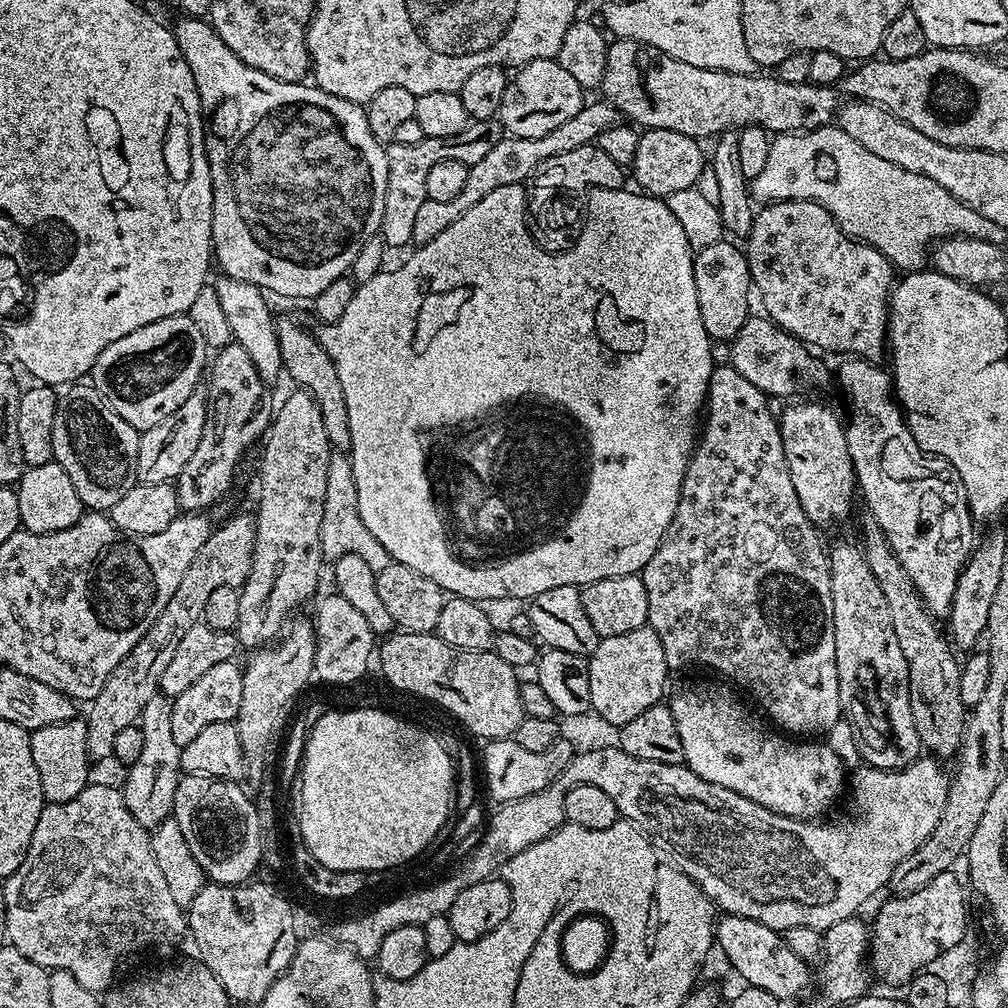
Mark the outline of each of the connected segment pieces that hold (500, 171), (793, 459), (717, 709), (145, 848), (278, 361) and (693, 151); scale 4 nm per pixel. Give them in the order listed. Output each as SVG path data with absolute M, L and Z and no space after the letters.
M585 103L584 108L578 110L578 114L574 114L574 118L562 122L562 126L558 126L558 130L550 130L550 134L546 134L542 138L518 138L505 135L504 139L498 142L498 146L494 146L494 150L490 150L481 160L470 165L466 174L466 183L453 200L434 202L426 199L422 202L422 206L418 206L418 210L414 210L414 222L410 225L412 244L419 246L430 242L430 238L438 238L438 234L442 234L442 230L446 230L446 226L450 226L450 222L454 222L462 214L466 214L466 210L470 210L470 206L478 206L478 202L482 202L482 198L486 198L486 194L498 190L498 186L524 184L536 167L542 162L546 162L546 158L559 152L574 150L578 146L597 140L618 120L618 113L611 104L599 103Z
M816 398L785 403L788 405L784 413L779 413L778 423L790 482L794 482L802 510L806 510L806 518L810 518L812 524L823 526L836 524L851 514L852 499L858 496L858 485L841 417L839 420L826 405L812 399Z
M704 684L670 700L686 767L698 778L726 786L726 790L734 790L783 816L820 818L824 796L836 796L843 788L845 791L845 762L827 742L815 744L812 738L793 738L769 726L759 715L752 716L735 696L737 693L728 688Z
M89 783L87 788L78 794L78 798L70 798L70 802L61 804L45 803L42 814L38 818L38 826L34 826L34 838L30 838L30 850L26 850L26 858L12 876L3 881L2 895L6 898L6 922L3 931L8 931L7 943L26 954L30 962L38 962L38 966L57 972L64 970L74 974L79 984L86 990L97 994L107 993L113 987L116 967L120 960L127 958L131 952L144 952L155 944L172 944L186 932L186 912L181 904L174 902L170 894L170 886L166 886L166 878L162 878L162 870L158 870L158 862L154 862L154 850L149 829L144 828L127 809L123 791L119 787L111 788L108 784Z
M223 274L217 277L217 280L214 280L214 287L218 306L222 306L222 314L226 314L226 322L232 331L233 341L242 345L246 354L250 354L250 362L254 362L254 370L258 370L265 385L272 386L272 383L282 376L284 363L278 350L277 317L272 316L271 310L268 309L268 304L264 301L265 293L254 284L247 284Z
M645 128L640 132L638 150L634 154L634 162L630 165L630 176L636 179L635 187L639 191L657 198L667 198L678 190L695 188L701 182L700 175L706 172L706 152L702 149L701 141L695 140L693 136L678 134L678 130L662 130L661 128Z

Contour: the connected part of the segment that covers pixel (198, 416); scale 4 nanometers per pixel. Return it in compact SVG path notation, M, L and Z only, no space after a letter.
M197 390L170 414L170 418L162 418L158 426L150 426L140 432L138 442L138 462L136 478L141 484L166 484L174 482L186 470L186 462L194 458L194 450L198 450L198 442L202 442L202 432L206 430L206 422L210 411L208 393Z

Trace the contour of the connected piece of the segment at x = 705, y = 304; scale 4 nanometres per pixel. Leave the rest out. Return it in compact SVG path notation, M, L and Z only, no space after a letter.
M728 238L695 253L694 290L698 290L698 310L702 314L702 326L706 326L708 339L713 342L731 342L748 321L750 309L748 299L753 299L752 276L748 273L748 258L743 247L735 248Z

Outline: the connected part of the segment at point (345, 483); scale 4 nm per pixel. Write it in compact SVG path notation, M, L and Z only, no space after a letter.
M333 454L326 474L326 506L322 506L322 554L325 561L335 562L344 556L363 558L376 573L390 563L386 546L366 530L366 522L358 512L358 486L354 486L352 461L347 455Z

